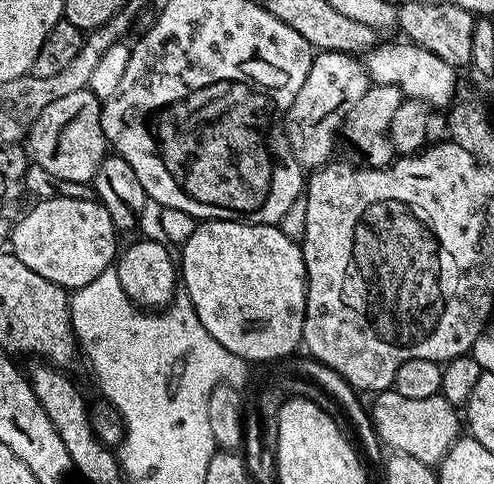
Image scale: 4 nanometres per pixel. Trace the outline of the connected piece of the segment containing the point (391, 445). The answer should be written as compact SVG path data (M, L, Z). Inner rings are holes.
M390 389L376 392L372 399L373 427L382 444L390 452L415 457L415 461L437 465L447 453L447 449L451 449L453 442L459 438L460 431L457 430L460 427L462 430L463 423L459 418L458 408L451 406L441 394L416 399L403 397L403 393Z

